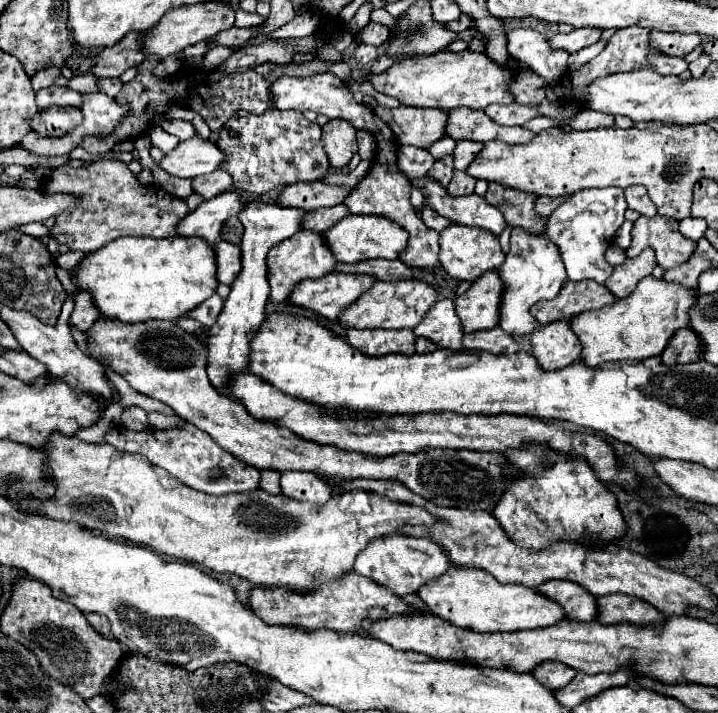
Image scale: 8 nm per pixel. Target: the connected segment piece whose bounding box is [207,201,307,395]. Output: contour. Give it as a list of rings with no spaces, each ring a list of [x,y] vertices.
[[[251,201],[247,209],[239,215],[245,233],[241,241],[241,253],[243,253],[243,269],[239,273],[239,279],[231,285],[231,293],[225,299],[225,307],[215,323],[215,327],[209,329],[209,381],[219,391],[227,393],[227,381],[229,375],[239,373],[247,367],[247,353],[249,353],[249,341],[259,331],[261,321],[265,317],[265,303],[269,299],[269,279],[267,279],[267,253],[273,245],[279,241],[295,235],[303,229],[303,217],[307,215],[305,209],[297,207],[283,207],[275,203],[263,203],[263,201]]]

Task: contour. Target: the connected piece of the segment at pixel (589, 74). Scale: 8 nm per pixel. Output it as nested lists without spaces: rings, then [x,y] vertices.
[[[645,27],[619,29],[613,35],[613,41],[609,41],[609,45],[595,59],[591,59],[589,63],[585,63],[585,65],[581,65],[579,69],[573,71],[573,85],[571,85],[569,77],[563,77],[563,93],[565,93],[565,97],[569,101],[577,101],[577,95],[579,95],[579,105],[581,105],[583,101],[587,101],[585,99],[587,89],[597,77],[607,77],[607,75],[615,75],[615,73],[623,73],[623,71],[651,69],[651,71],[657,71],[661,75],[679,75],[679,73],[683,73],[687,69],[687,61],[683,57],[665,55],[659,49],[651,47],[649,35],[651,35],[651,29],[645,29]]]

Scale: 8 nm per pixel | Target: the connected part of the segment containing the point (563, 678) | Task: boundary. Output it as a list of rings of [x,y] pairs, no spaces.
[[[547,661],[543,665],[537,665],[533,669],[533,677],[545,685],[547,689],[561,689],[565,685],[571,683],[571,679],[577,675],[575,669],[569,669],[567,665],[563,663],[553,663],[553,661]]]

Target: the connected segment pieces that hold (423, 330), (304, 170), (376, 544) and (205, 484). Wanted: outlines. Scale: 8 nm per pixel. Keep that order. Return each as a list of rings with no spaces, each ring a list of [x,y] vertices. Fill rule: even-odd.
[[[441,299],[427,313],[427,317],[415,327],[415,335],[423,335],[437,343],[437,347],[461,351],[463,349],[463,325],[455,313],[453,299]]]
[[[271,107],[261,115],[233,113],[219,131],[217,145],[227,153],[227,165],[223,169],[231,173],[235,189],[255,197],[269,199],[273,195],[275,199],[285,187],[301,181],[319,181],[331,169],[321,147],[321,127],[307,121],[299,111]]]
[[[381,535],[375,537],[355,559],[353,571],[387,587],[395,595],[407,595],[417,593],[421,585],[427,581],[439,579],[449,569],[449,557],[447,551],[439,545],[435,545],[431,539],[421,537],[405,537],[405,535]]]
[[[187,423],[181,429],[165,429],[159,431],[155,427],[149,427],[145,431],[127,431],[121,425],[115,425],[107,431],[105,443],[111,443],[119,451],[139,453],[147,457],[153,465],[165,469],[173,477],[177,477],[187,487],[193,487],[197,491],[209,493],[209,495],[227,495],[227,493],[249,493],[259,489],[261,471],[235,459],[231,453],[223,451],[205,431],[197,429],[195,425]]]

